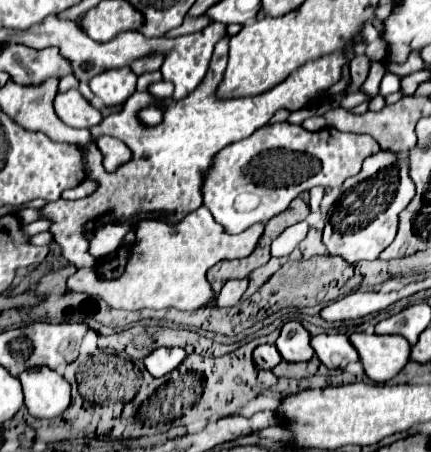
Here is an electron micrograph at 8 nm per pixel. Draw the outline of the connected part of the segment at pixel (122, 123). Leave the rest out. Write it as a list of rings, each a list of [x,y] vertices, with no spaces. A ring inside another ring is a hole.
[[[229,37],[219,41],[215,45],[209,71],[205,79],[199,83],[199,87],[189,93],[189,97],[181,101],[171,101],[165,111],[165,119],[157,127],[143,127],[137,119],[137,111],[145,105],[149,105],[153,99],[147,93],[133,93],[131,99],[123,105],[123,111],[113,113],[105,117],[97,127],[91,129],[93,141],[85,147],[85,165],[87,175],[95,181],[99,181],[99,187],[93,195],[77,201],[53,201],[47,207],[43,207],[43,217],[51,219],[51,233],[55,241],[63,249],[63,257],[79,267],[95,267],[95,257],[87,251],[87,239],[85,231],[91,231],[99,225],[99,219],[105,221],[119,221],[119,223],[137,223],[133,219],[135,213],[141,211],[165,211],[169,213],[167,221],[181,219],[187,211],[195,211],[203,203],[201,185],[205,181],[205,173],[213,165],[215,153],[219,149],[247,139],[257,129],[269,123],[269,119],[279,111],[297,111],[307,105],[319,103],[319,95],[327,91],[331,85],[335,85],[341,79],[343,65],[347,63],[347,47],[343,51],[323,55],[319,59],[307,61],[303,67],[293,71],[283,83],[275,85],[273,89],[265,91],[263,95],[253,97],[239,97],[239,99],[219,99],[215,95],[223,71],[227,67],[227,49],[229,49]],[[97,135],[111,135],[121,139],[131,151],[133,161],[119,167],[115,173],[107,173],[101,165],[101,153],[95,145]]]

